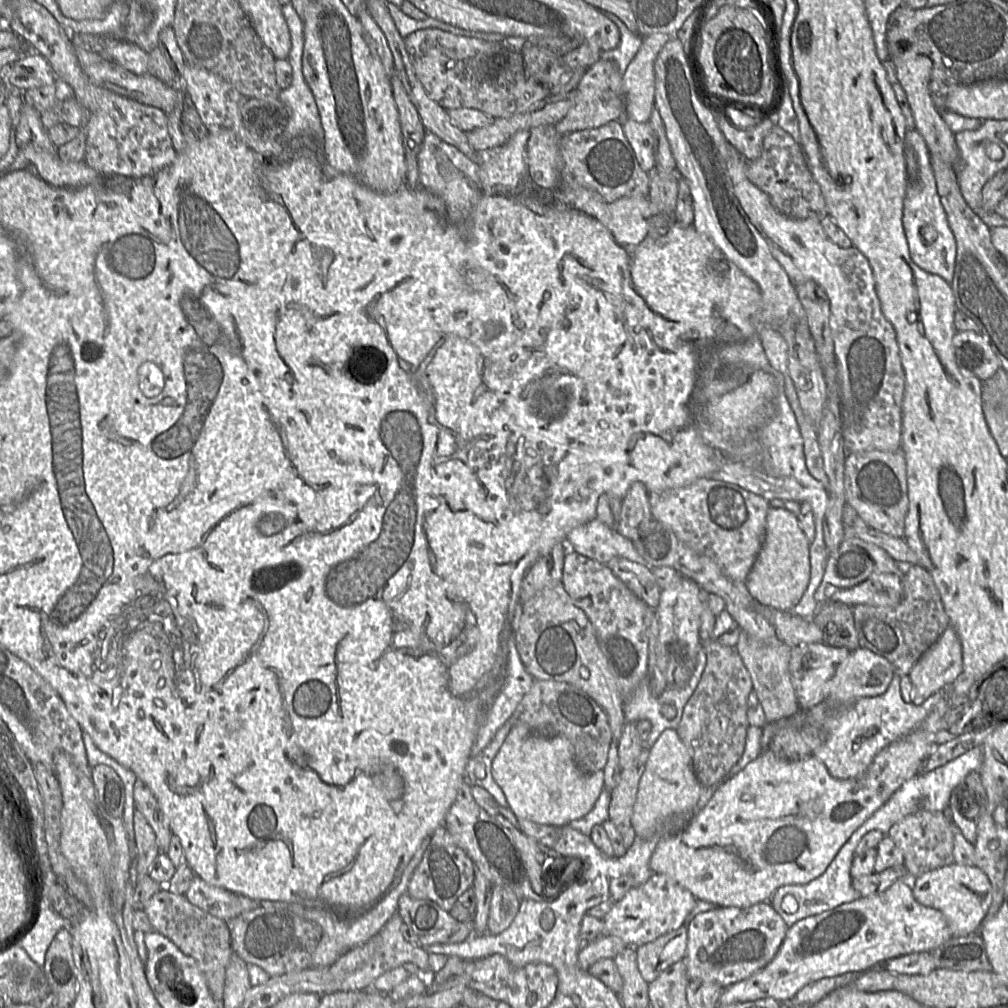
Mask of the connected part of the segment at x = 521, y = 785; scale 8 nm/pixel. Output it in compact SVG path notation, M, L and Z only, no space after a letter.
M523 725L513 726L510 729L501 748L499 749L495 758L493 759L491 766L491 773L494 781L503 791L506 797L508 807L515 814L517 818L536 822L539 824L546 824L553 826L569 825L571 821L586 816L593 809L602 790L605 788L603 771L598 771L594 773L586 773L582 771L576 763L573 746L567 738L565 738L564 736L550 736L550 737L540 736L532 733L527 727Z

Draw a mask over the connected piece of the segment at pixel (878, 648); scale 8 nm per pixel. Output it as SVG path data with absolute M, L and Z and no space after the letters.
M910 564L902 577L903 595L895 607L857 604L853 606L855 628L859 639L859 648L866 648L886 658L893 666L894 674L909 674L914 664L931 647L949 626L949 617L944 609L941 595L931 574L922 566Z

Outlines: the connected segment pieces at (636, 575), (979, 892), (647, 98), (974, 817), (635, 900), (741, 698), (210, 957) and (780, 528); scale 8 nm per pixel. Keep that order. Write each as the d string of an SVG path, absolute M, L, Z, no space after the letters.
M613 558L607 565L614 575L652 610L656 609L661 588L650 567L624 558Z
M954 862L910 879L910 882L913 896L920 904L938 909L946 916L952 937L978 933L993 899L992 884L983 870Z
M653 33L644 37L642 45L622 74L625 116L640 123L649 121L654 107L654 63L663 45L672 37Z
M964 783L957 786L951 793L948 816L960 829L965 839L974 844L977 838L980 805L976 794Z
M652 874L648 881L635 885L602 918L605 934L620 938L628 947L638 947L686 925L698 900L687 889L664 874Z
M703 591L704 607L700 625L706 663L676 730L690 751L693 771L699 782L703 787L715 788L727 778L743 755L750 726L747 711L754 694L751 675L735 647L722 645L713 637L716 616L707 606L707 595Z
M165 889L157 892L143 911L154 931L171 940L183 954L197 962L213 998L221 1002L226 968L233 952L227 922L191 904L185 895L174 894Z
M770 507L766 517L765 537L762 548L745 581L748 592L760 604L783 611L790 611L803 597L810 578L810 541L800 528L797 516L786 509Z

